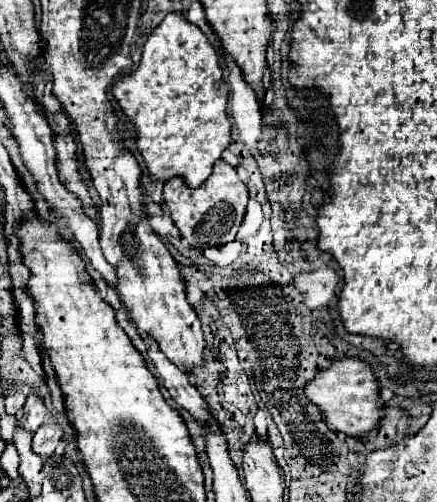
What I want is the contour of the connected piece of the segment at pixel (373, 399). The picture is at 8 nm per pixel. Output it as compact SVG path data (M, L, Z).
M347 357L333 361L329 369L321 371L313 381L305 385L305 395L321 407L327 425L333 431L345 433L349 437L363 437L381 425L383 407L379 405L379 381L365 359Z

